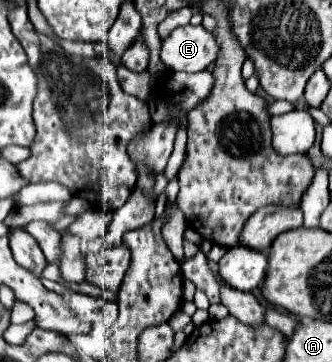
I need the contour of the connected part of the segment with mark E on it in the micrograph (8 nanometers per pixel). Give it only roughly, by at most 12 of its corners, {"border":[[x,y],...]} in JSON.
{"border":[[180,26],[162,40],[168,72],[200,72],[218,56],[204,26]]}

